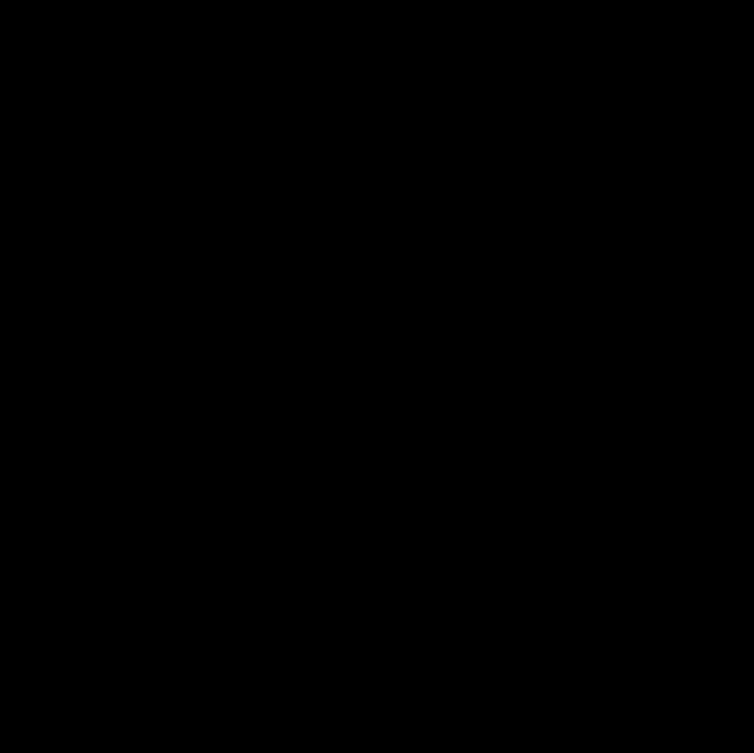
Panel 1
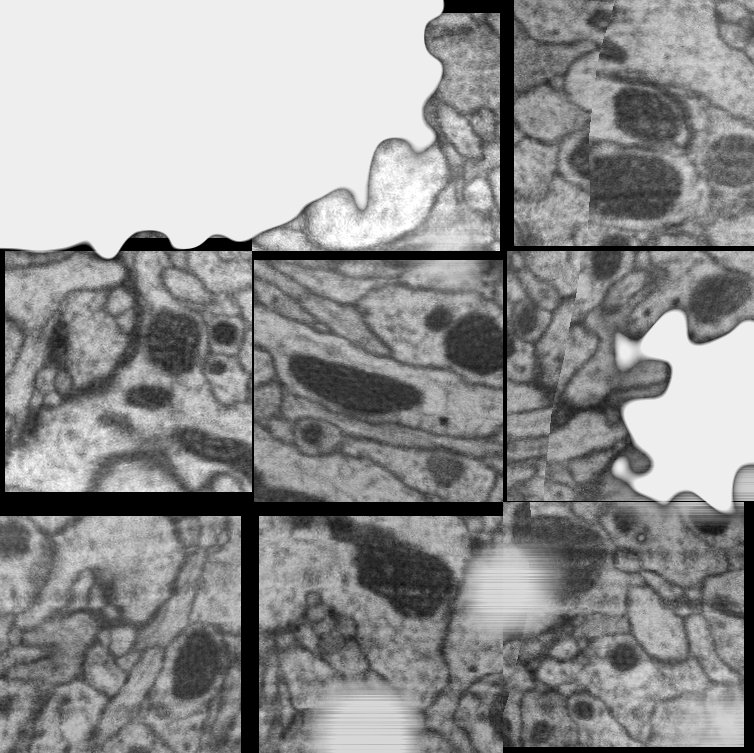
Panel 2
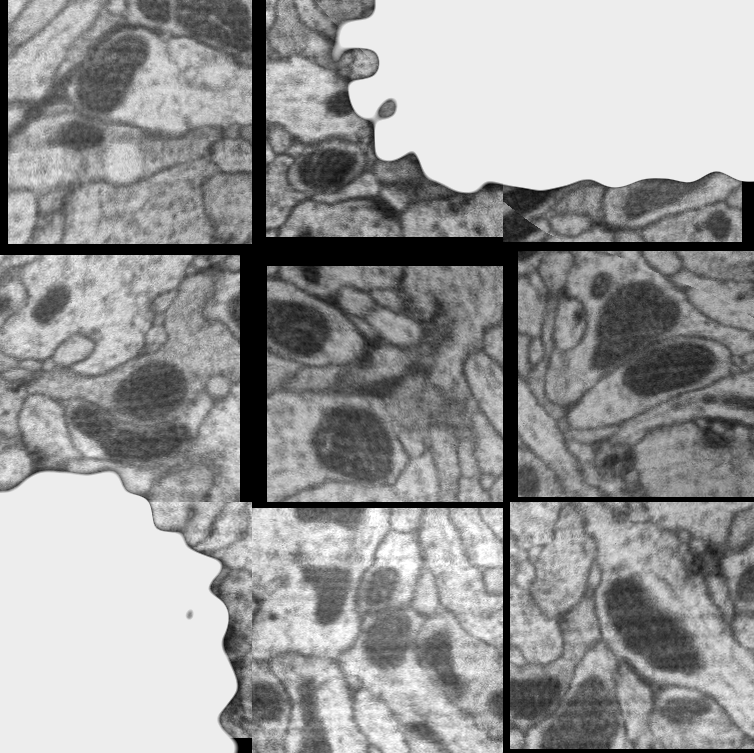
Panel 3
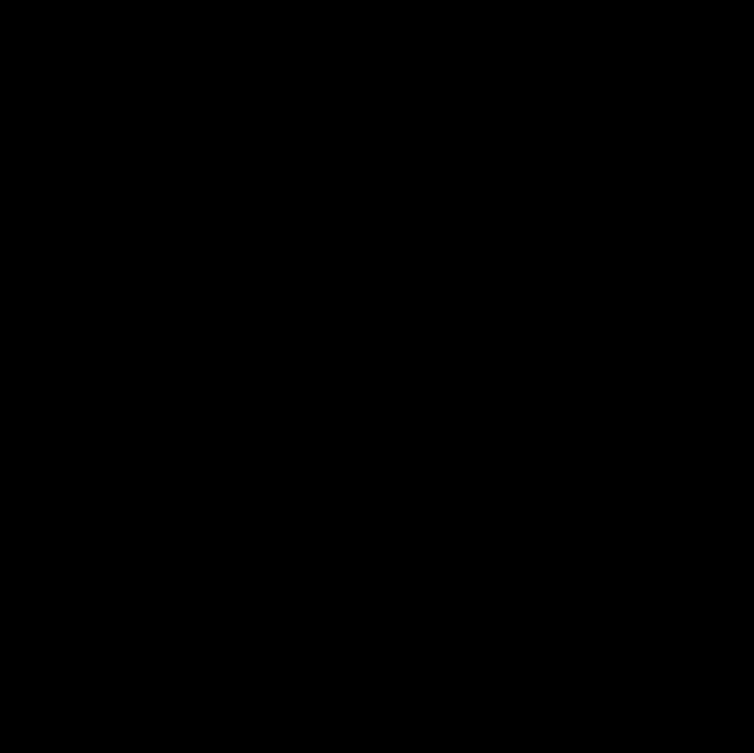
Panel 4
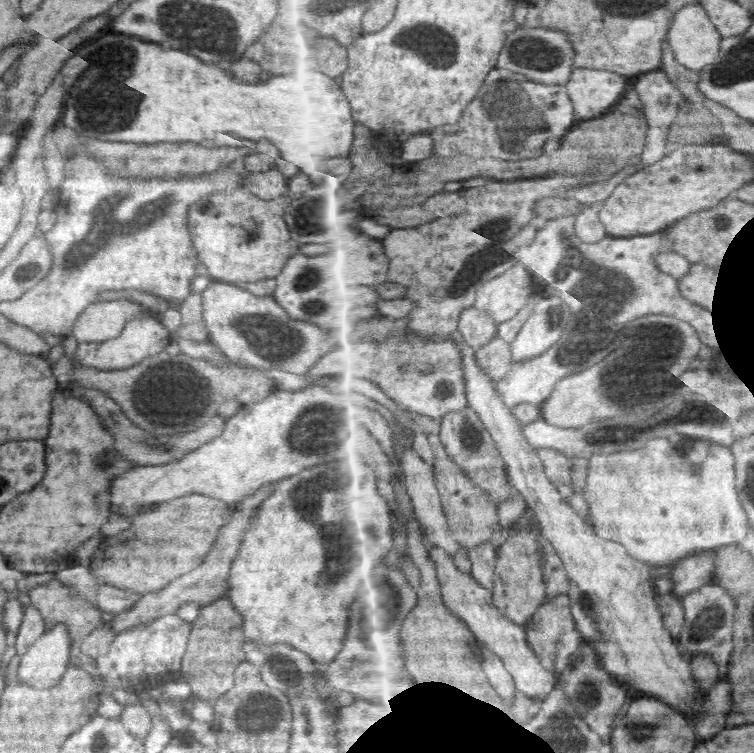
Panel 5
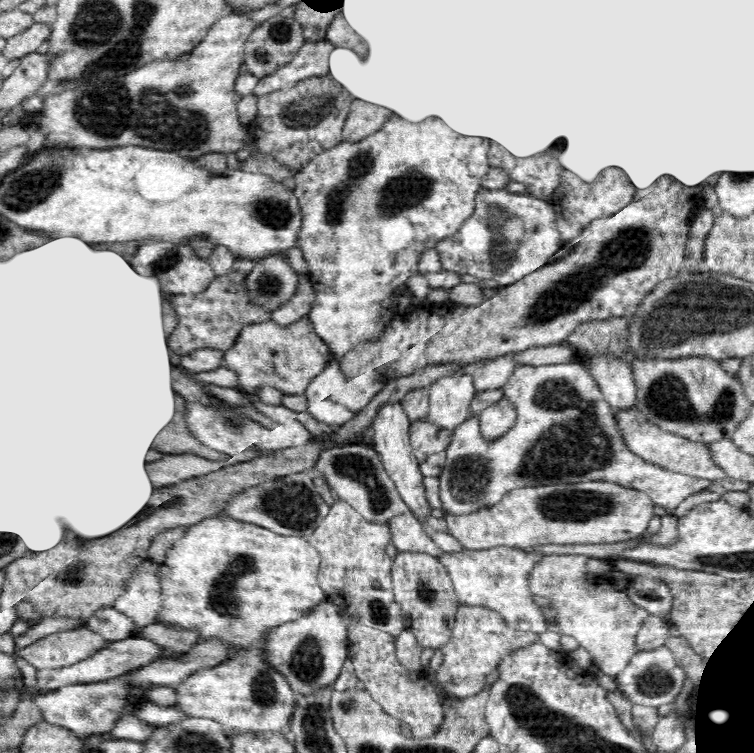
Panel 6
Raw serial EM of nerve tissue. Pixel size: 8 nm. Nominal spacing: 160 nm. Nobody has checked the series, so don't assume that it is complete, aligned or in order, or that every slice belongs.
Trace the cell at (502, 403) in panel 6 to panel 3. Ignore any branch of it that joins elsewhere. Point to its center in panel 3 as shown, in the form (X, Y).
(570, 328)

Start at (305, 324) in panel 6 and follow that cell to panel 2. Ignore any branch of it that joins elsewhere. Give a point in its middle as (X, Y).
(423, 327)

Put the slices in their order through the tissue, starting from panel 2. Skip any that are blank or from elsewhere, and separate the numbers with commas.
2, 5, 3, 6

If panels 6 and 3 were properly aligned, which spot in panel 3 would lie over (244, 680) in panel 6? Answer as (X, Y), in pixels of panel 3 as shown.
(307, 630)

